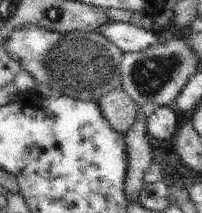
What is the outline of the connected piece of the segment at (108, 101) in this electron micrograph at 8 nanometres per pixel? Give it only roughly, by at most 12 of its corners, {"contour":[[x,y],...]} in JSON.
{"contour":[[122,87],[98,101],[110,127],[122,135],[140,109]]}

